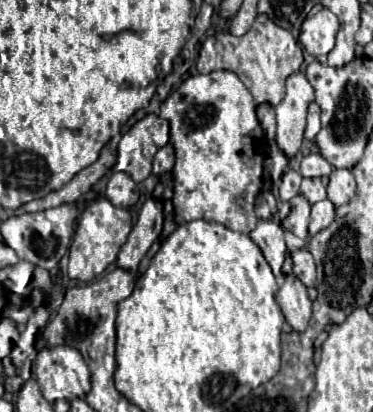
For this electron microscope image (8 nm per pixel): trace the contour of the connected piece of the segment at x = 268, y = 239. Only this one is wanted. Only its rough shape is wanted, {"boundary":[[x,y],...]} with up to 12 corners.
{"boundary":[[258,221],[250,233],[276,277],[286,257],[284,229]]}

